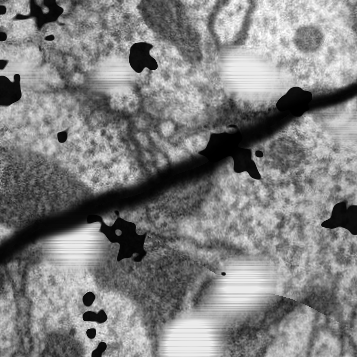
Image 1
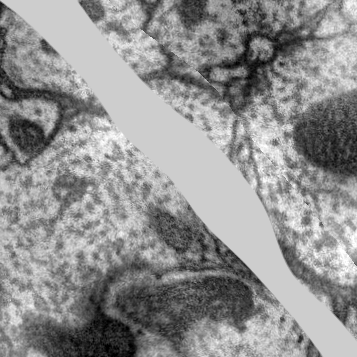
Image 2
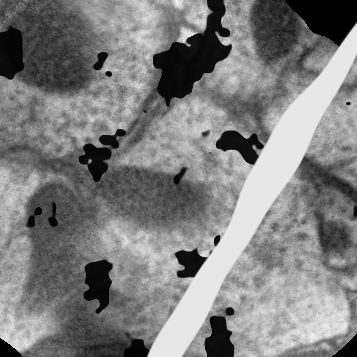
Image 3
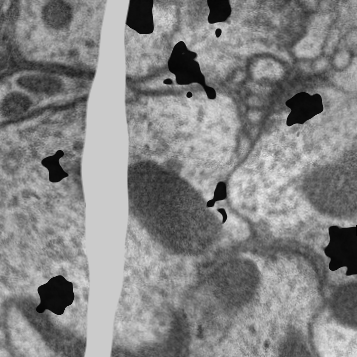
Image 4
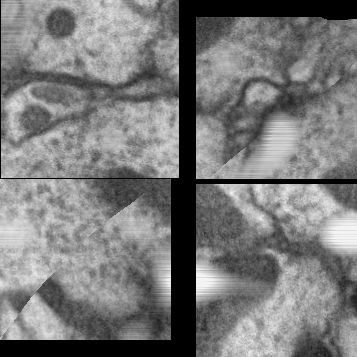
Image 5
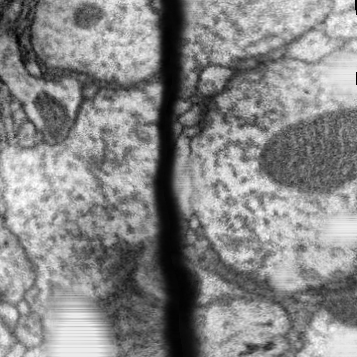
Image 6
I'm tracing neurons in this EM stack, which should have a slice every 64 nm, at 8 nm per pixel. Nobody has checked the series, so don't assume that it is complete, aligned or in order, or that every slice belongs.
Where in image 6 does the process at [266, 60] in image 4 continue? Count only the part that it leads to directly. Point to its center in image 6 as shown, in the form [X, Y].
[212, 80]

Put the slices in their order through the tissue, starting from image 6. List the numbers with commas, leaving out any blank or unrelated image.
6, 2, 1, 3, 5, 4

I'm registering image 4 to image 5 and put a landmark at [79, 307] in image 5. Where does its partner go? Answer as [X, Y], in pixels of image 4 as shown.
[66, 332]

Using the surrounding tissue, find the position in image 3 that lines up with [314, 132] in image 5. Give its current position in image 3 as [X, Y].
[133, 59]

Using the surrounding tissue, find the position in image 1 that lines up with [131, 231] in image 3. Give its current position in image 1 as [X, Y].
[196, 229]

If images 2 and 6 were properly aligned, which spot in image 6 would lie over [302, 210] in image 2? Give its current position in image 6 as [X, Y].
[246, 220]

